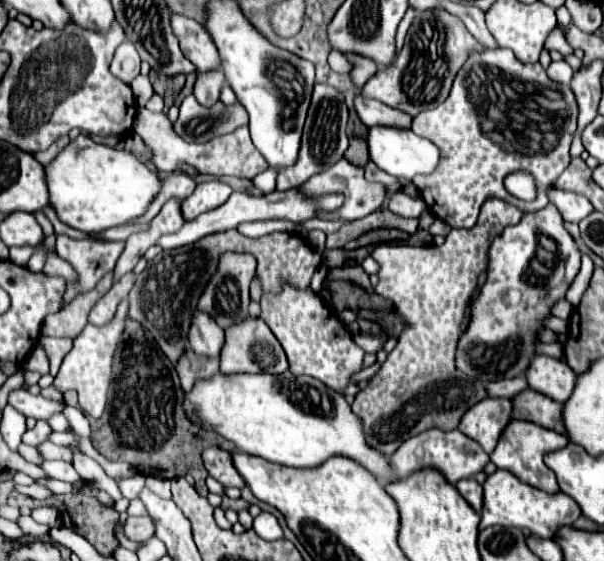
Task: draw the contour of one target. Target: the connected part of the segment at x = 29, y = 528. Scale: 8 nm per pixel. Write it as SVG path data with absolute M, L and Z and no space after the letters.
M21 515L17 520L18 525L27 535L41 538L49 533L49 527L34 522L31 516Z

